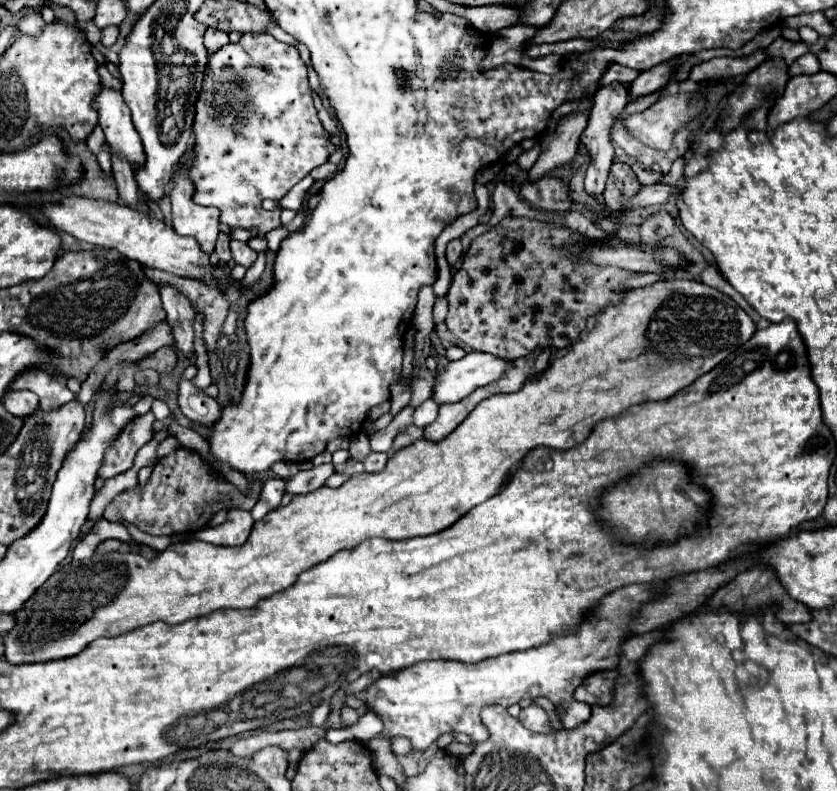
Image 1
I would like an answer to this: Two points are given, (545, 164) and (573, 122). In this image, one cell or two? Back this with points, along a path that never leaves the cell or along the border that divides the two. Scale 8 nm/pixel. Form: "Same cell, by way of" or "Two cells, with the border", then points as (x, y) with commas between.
Same cell, by way of (564, 143)

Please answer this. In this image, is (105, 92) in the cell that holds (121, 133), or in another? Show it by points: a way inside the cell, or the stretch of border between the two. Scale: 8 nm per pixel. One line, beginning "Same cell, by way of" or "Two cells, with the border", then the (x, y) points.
Same cell, by way of (114, 115)

